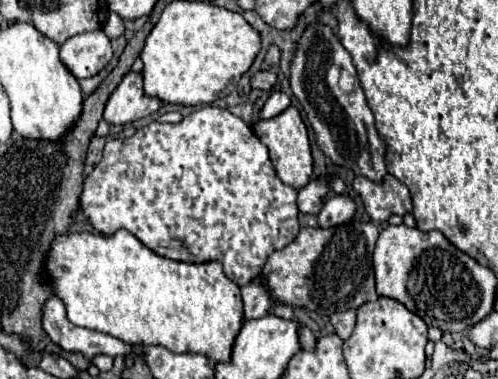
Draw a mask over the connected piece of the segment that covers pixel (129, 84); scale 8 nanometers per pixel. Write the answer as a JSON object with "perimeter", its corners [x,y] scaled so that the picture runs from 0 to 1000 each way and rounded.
{"perimeter":[[[257,190],[237,222],[237,232],[221,248],[209,290],[209,317],[225,332],[265,327],[273,317],[301,306],[317,285],[321,285],[317,259],[289,253],[285,201]]]}

